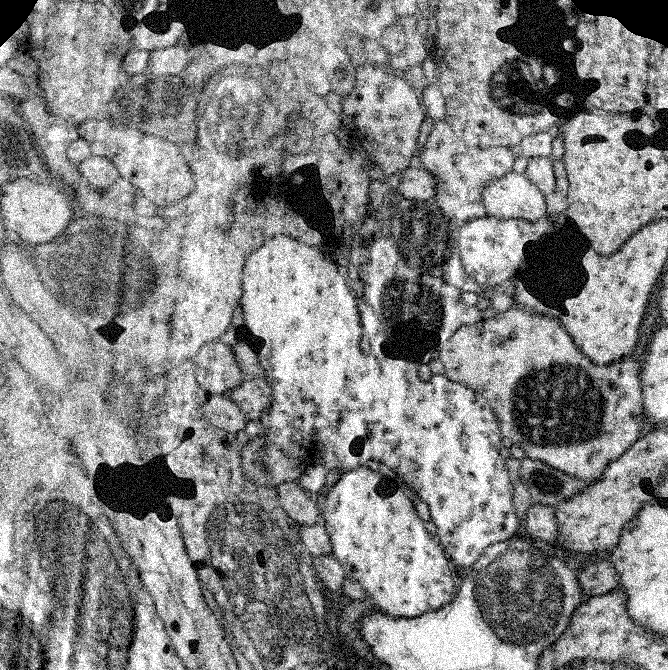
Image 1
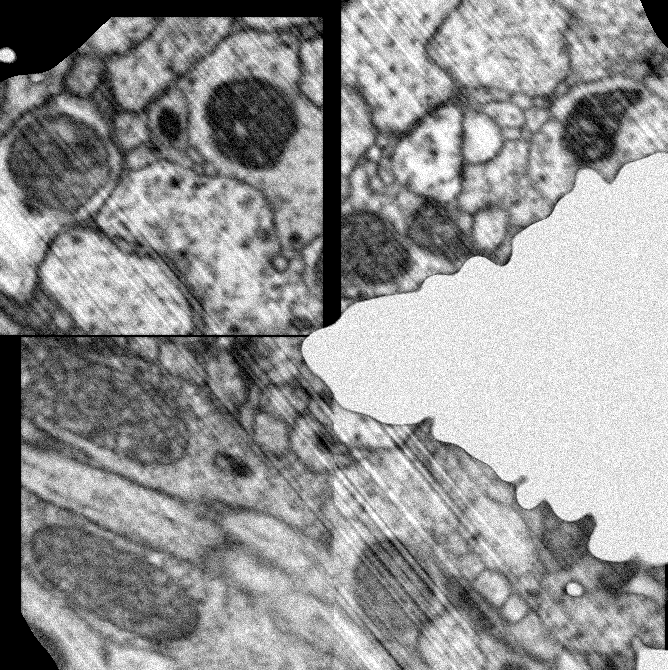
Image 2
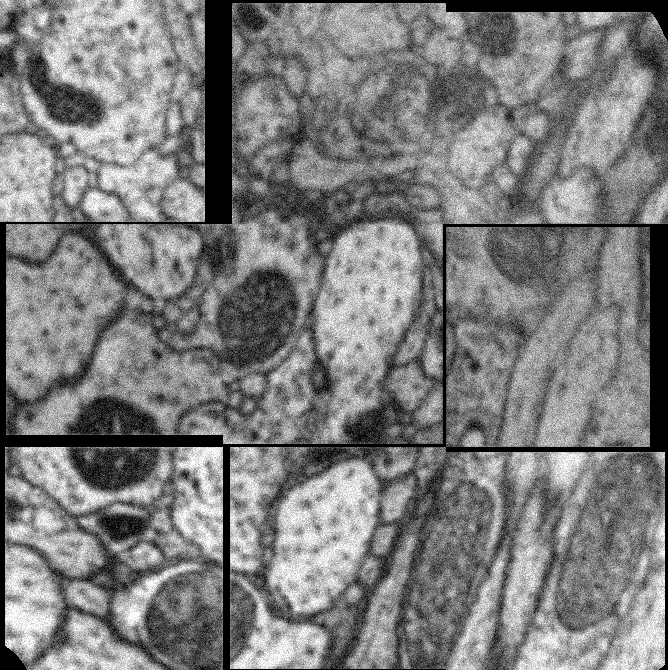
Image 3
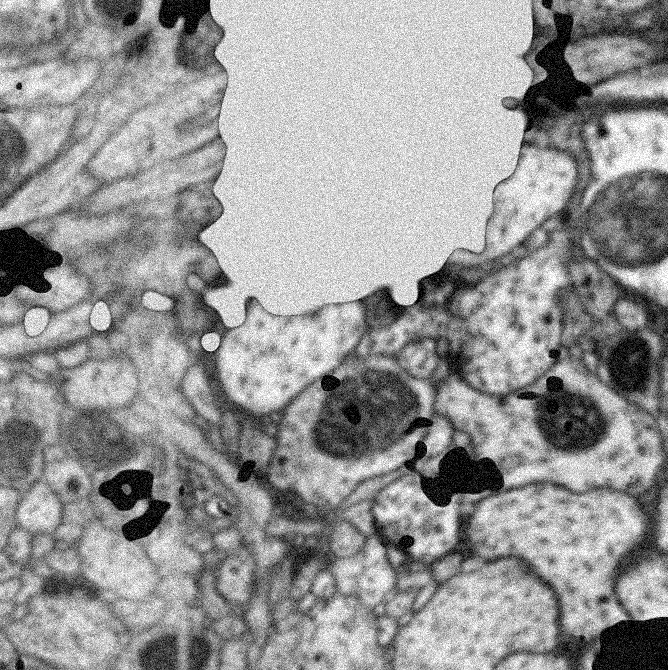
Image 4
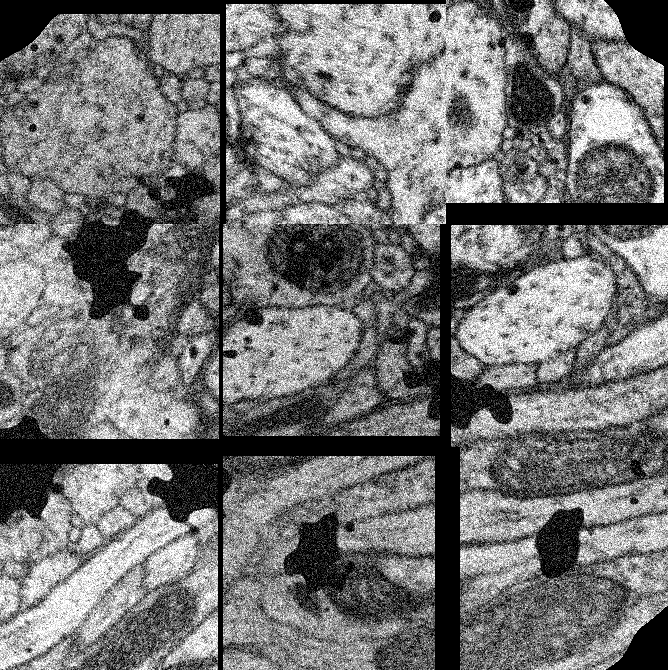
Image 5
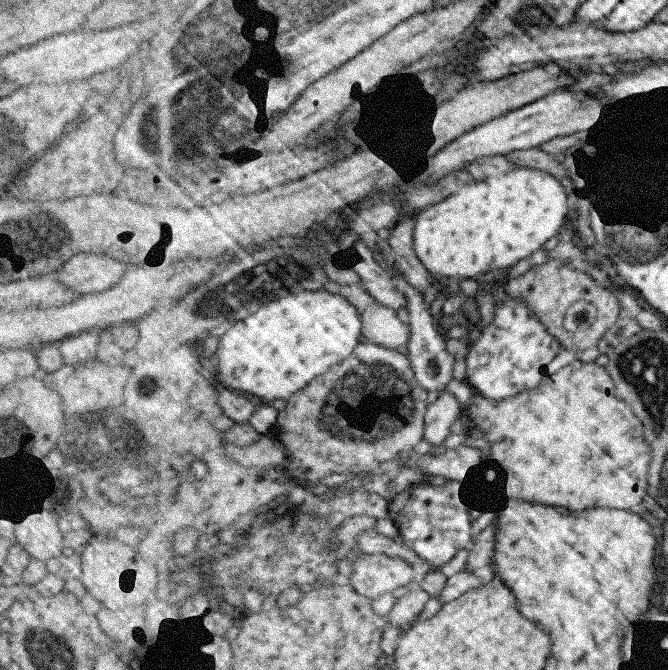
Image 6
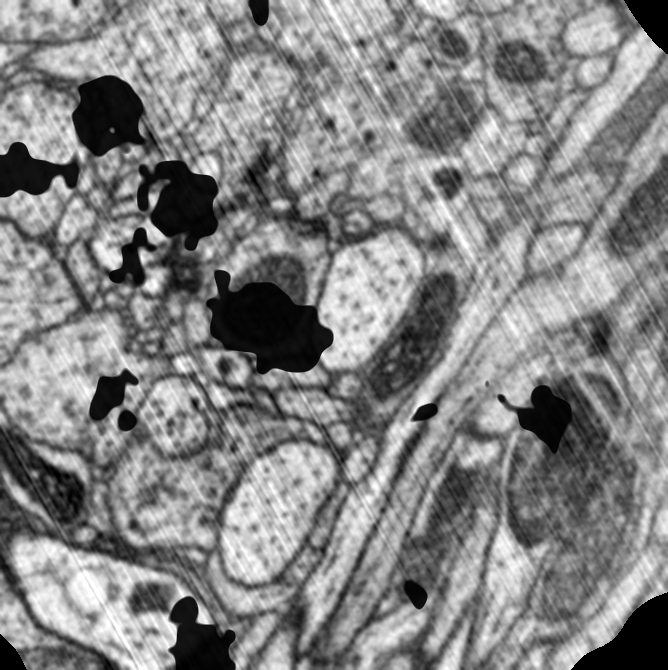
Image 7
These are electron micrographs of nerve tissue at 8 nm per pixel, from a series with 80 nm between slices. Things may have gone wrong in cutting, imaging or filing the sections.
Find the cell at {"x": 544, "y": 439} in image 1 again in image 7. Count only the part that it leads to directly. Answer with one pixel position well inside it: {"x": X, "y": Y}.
{"x": 76, "y": 385}

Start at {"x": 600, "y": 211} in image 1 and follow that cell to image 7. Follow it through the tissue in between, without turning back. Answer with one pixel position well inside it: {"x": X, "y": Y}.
{"x": 42, "y": 141}

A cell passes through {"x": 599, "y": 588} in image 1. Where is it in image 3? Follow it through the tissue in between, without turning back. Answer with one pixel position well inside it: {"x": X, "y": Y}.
{"x": 80, "y": 593}

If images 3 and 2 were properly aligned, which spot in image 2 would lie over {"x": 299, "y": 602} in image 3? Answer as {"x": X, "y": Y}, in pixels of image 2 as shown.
{"x": 60, "y": 255}

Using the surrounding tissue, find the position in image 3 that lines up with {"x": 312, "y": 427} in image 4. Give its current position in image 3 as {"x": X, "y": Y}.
{"x": 292, "y": 269}

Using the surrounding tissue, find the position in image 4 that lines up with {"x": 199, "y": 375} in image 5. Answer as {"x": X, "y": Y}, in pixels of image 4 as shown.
{"x": 215, "y": 391}

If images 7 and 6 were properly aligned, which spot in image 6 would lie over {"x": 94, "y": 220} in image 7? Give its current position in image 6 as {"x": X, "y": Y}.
{"x": 455, "y": 571}

